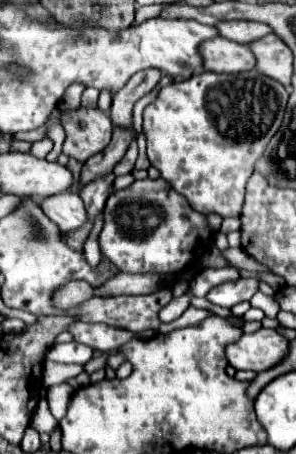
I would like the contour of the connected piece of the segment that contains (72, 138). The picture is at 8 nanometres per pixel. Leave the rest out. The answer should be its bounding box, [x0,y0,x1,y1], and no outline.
[63,108,113,162]

